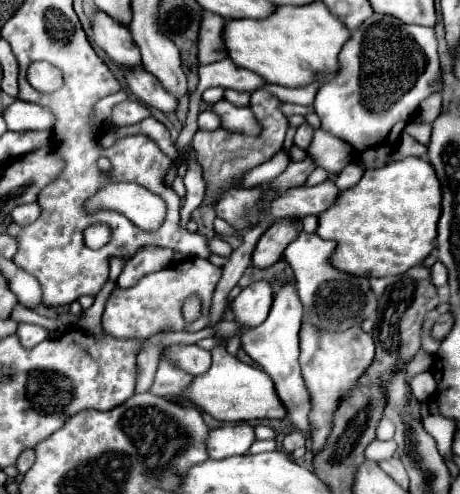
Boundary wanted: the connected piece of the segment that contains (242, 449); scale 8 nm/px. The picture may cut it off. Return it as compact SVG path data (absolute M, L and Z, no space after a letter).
M227 424L207 434L207 454L213 460L247 454L253 442L255 434L249 424Z

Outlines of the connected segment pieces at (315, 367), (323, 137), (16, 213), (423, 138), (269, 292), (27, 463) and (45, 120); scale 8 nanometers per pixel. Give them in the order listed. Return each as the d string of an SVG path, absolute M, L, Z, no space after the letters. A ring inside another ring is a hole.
M303 322L301 328L301 354L299 364L303 370L303 380L311 396L311 412L309 412L309 438L311 438L311 450L313 456L317 456L323 450L323 444L327 444L327 436L331 434L331 418L335 414L335 408L351 394L351 388L355 388L357 380L365 374L369 364L373 362L375 346L371 334L363 332L359 326L349 328L339 334L329 334L319 328L313 328L311 324Z
M321 128L315 130L313 142L307 148L309 158L315 160L315 164L327 172L339 174L343 166L347 166L353 158L353 148L345 140L339 140L337 136L331 136L329 132L323 132Z
M27 204L27 206L17 206L13 212L11 212L11 218L17 222L17 224L31 224L39 218L41 214L41 208L37 204Z
M415 122L415 124L409 124L407 126L407 134L411 134L417 142L421 142L421 144L429 144L429 138L431 138L431 126L429 124L419 124L419 122Z
M257 280L241 290L237 300L231 302L235 312L235 320L243 326L259 326L271 310L273 302L273 288L267 280Z
M25 450L25 452L19 456L19 460L17 460L17 470L19 470L21 474L25 474L25 472L33 466L33 462L35 462L35 450Z
M15 100L9 108L3 110L3 118L9 130L49 130L55 124L55 114L49 108L39 104Z

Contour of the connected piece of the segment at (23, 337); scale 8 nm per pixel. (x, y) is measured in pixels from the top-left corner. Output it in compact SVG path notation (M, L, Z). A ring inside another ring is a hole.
M19 324L19 328L17 328L17 336L19 336L19 340L21 340L21 344L25 346L25 348L33 348L33 346L37 346L39 342L43 342L47 336L49 336L49 332L43 328L43 326L37 326L37 324Z

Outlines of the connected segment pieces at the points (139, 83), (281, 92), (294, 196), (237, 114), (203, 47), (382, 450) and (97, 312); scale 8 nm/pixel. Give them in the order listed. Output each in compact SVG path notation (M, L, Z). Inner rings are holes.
M121 68L127 86L131 94L145 102L147 106L153 106L161 112L175 112L177 108L177 98L167 94L167 90L159 84L155 76L151 76L145 68Z
M265 84L265 90L273 92L281 102L293 102L293 104L301 104L301 106L311 106L319 86L311 84L311 86L305 86L305 88L283 88L283 86Z
M329 180L313 188L307 188L307 186L291 188L273 200L271 216L273 218L305 218L309 214L319 216L321 212L325 212L335 204L337 196L339 196L339 190Z
M219 100L211 106L211 110L221 118L221 128L247 136L259 134L259 124L255 122L251 108L237 108L227 100Z
M213 12L203 14L201 30L199 30L199 62L201 64L219 62L227 56L227 50L223 44L223 28L225 28L225 20L221 16L215 16Z
M373 440L373 442L367 446L367 450L365 450L365 458L379 464L379 462L391 458L391 456L395 454L395 450L397 450L397 444L395 444L393 440L389 440L389 442Z
M116 281L106 282L105 286L95 297L93 305L85 312L83 311L80 319L76 322L75 325L78 326L78 328L92 332L98 338L103 335L103 328L101 326L102 313L107 299L116 285Z

